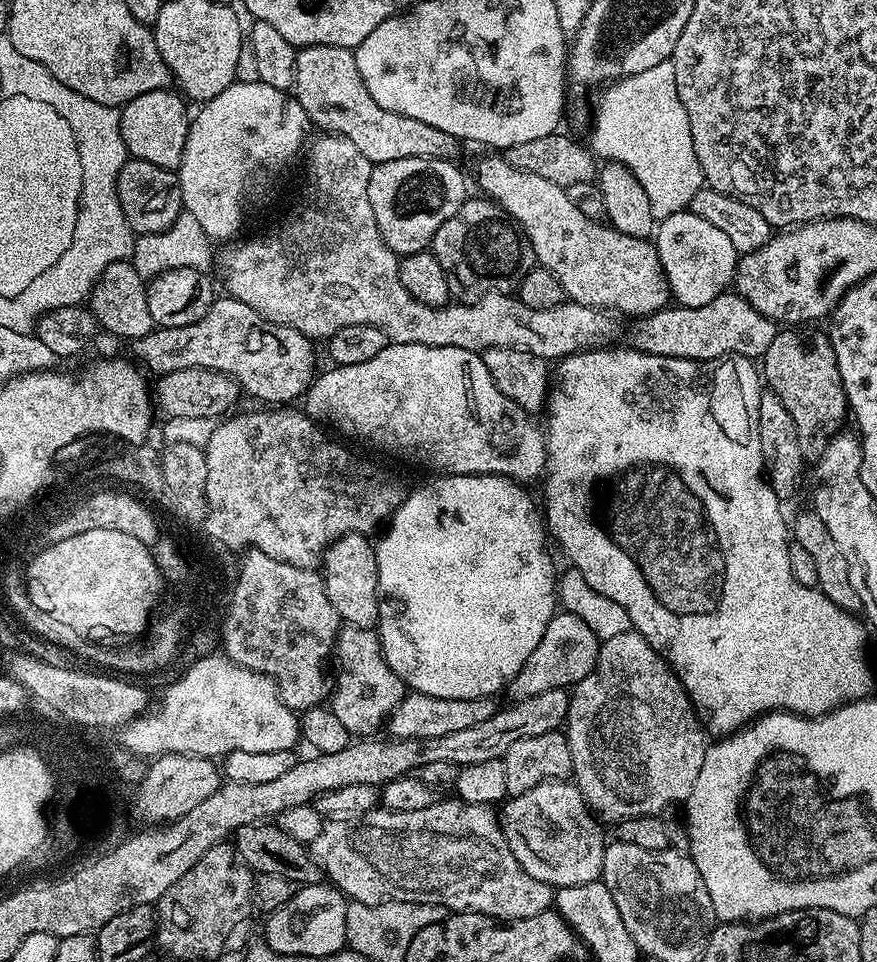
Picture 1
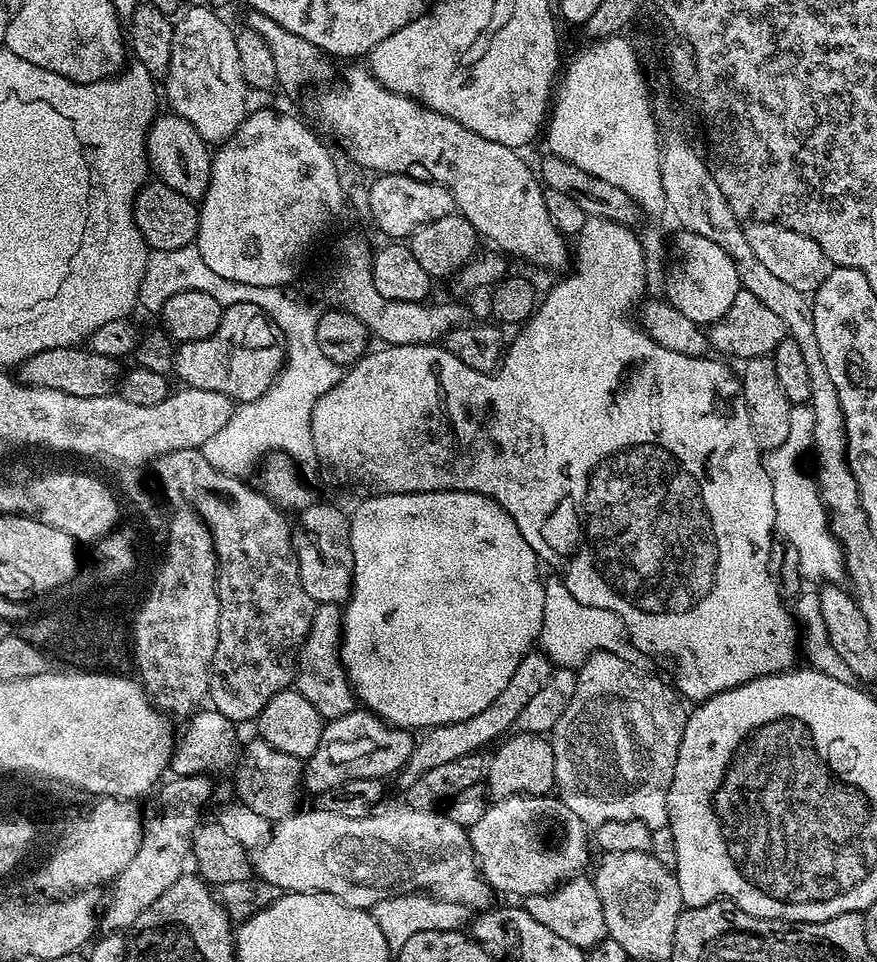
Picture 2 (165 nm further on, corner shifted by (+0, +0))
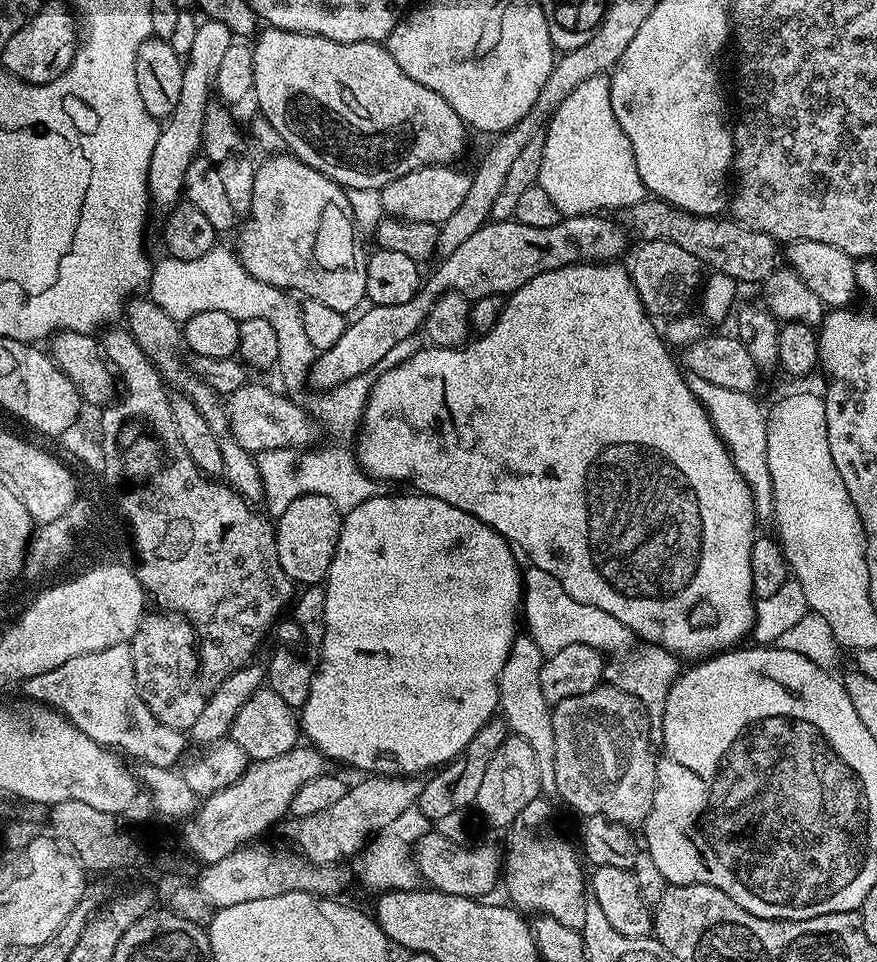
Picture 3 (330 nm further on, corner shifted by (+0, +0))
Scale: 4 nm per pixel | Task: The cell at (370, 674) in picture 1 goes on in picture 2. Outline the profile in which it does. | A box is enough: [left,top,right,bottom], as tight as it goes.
[294,604,358,721]

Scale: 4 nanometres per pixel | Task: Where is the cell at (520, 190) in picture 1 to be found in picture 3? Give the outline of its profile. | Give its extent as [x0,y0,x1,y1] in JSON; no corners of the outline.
[252,26,464,190]

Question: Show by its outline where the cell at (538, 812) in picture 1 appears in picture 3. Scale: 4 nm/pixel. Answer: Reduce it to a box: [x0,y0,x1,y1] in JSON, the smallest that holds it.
[414,830,502,897]

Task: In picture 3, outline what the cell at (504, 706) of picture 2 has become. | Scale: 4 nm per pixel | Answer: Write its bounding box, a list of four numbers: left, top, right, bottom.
[278,774,421,865]

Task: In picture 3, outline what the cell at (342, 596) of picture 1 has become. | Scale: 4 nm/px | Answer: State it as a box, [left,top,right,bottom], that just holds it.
[275,494,342,586]

